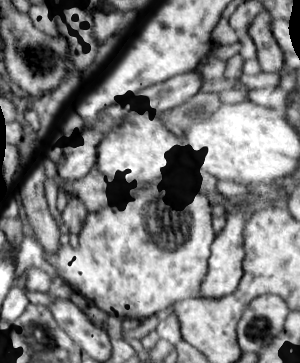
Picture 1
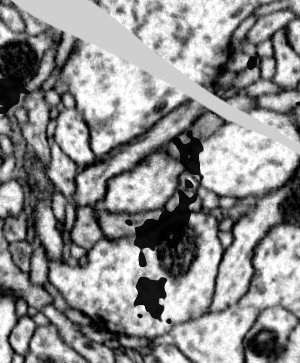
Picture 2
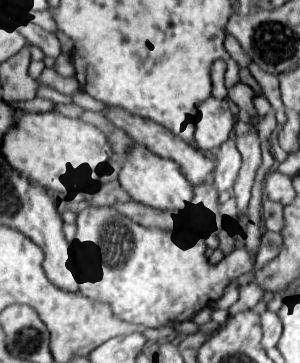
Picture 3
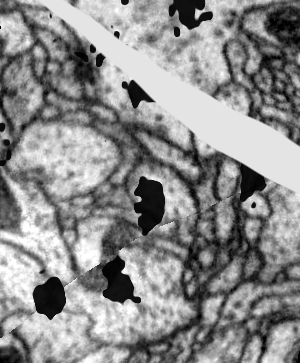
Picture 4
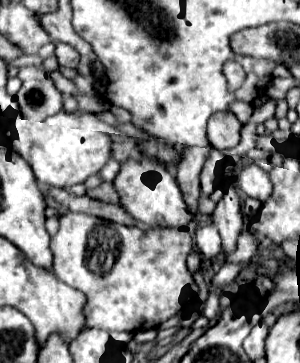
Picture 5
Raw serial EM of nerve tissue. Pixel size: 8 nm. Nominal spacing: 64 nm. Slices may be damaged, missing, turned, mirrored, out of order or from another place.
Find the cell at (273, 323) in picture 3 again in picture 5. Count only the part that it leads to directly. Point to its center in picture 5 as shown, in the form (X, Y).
(254, 345)

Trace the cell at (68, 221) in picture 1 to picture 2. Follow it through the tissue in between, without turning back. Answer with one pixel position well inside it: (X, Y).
(87, 231)

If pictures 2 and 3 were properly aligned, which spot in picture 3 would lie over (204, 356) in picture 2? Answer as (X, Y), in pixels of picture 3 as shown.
(87, 344)

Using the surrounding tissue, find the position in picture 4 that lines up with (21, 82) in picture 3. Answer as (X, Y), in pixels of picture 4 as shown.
(23, 87)

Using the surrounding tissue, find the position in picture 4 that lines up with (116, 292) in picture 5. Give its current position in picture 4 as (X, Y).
(113, 309)

